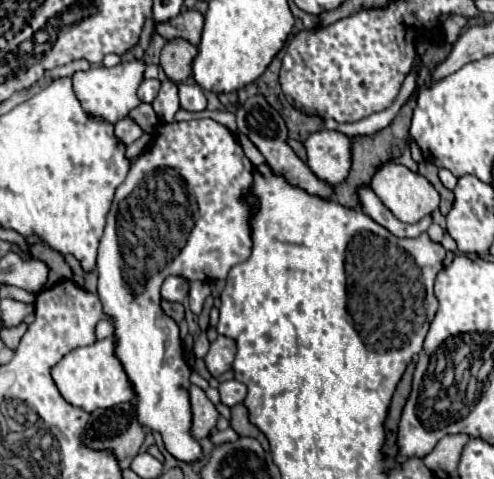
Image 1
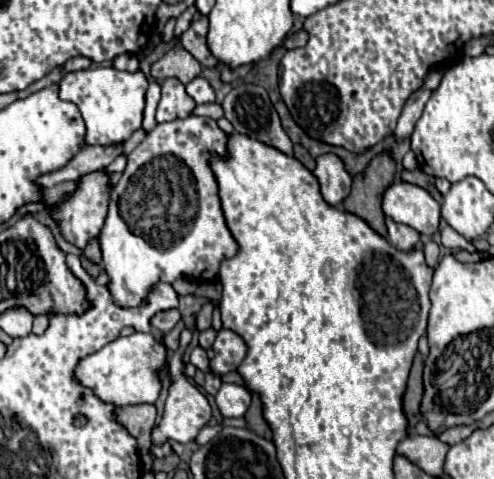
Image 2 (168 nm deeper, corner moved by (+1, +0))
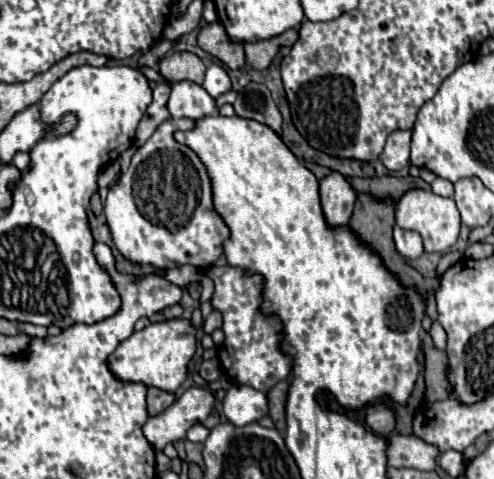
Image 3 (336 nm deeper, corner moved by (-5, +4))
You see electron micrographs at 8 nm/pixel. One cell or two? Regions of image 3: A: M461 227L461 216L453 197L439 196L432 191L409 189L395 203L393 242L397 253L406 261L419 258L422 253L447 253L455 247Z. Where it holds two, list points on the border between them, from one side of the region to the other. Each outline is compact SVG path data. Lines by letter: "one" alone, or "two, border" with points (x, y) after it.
A: two, border (395, 225), (397, 224), (403, 229), (413, 229), (420, 236), (425, 251)

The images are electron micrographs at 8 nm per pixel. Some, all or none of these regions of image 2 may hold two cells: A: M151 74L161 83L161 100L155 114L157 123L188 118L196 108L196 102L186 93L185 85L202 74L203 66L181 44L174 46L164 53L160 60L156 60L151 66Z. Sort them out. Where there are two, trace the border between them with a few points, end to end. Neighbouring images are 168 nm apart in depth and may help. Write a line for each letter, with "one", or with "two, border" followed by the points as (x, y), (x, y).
A: two, border (160, 82), (166, 77), (173, 76), (184, 85)

